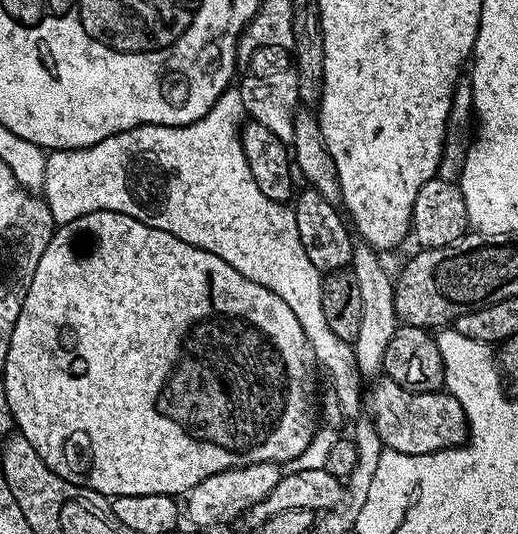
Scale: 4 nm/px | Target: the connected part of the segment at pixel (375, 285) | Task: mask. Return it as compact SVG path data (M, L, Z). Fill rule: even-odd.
M356 245L352 248L350 270L358 281L358 294L362 296L362 325L358 329L355 343L352 344L352 351L356 354L356 369L364 377L376 377L383 372L386 345L390 345L390 337L394 337L398 326L394 305L394 279L391 274L388 276L388 271L380 264L379 258L381 259L381 256L375 247Z

